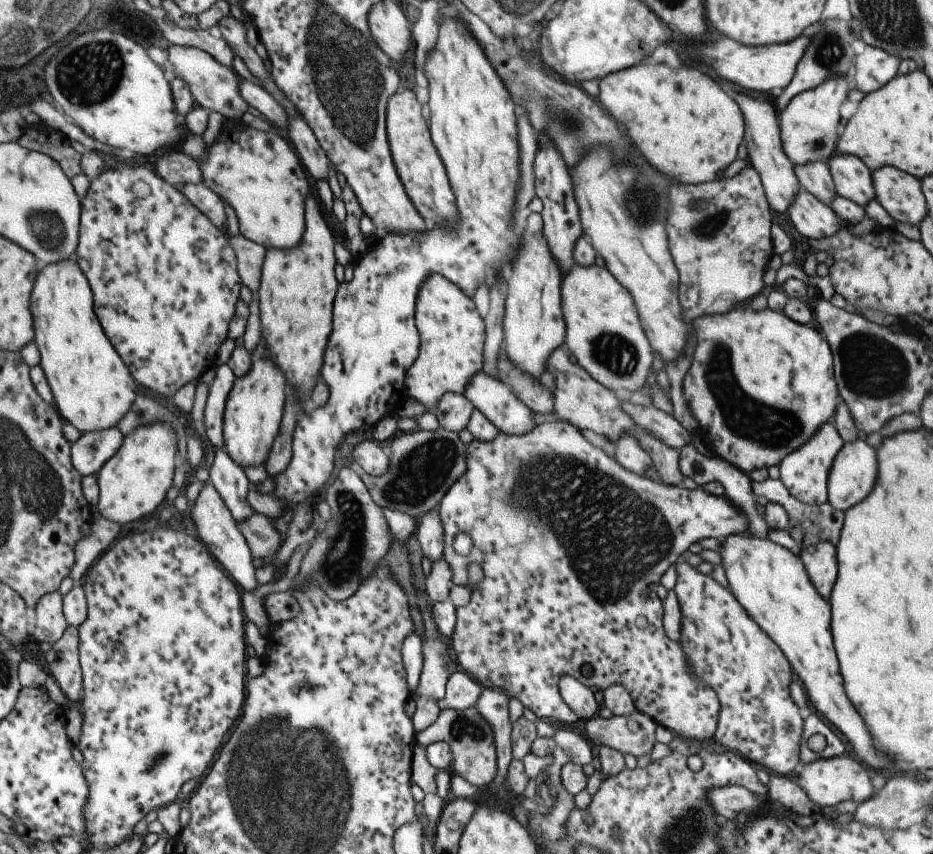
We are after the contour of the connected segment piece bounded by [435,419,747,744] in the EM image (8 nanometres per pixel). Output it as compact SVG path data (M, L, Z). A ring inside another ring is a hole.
M543 419L535 425L533 430L527 434L508 435L501 432L489 442L481 442L473 439L465 448L465 472L449 486L445 496L441 497L439 508L435 511L443 530L443 560L451 568L451 580L455 586L464 586L470 589L469 601L465 606L455 607L455 624L453 634L448 639L451 653L453 655L459 670L465 671L473 680L476 680L484 688L493 688L503 690L510 698L516 698L525 708L529 708L538 720L553 718L561 724L571 724L578 719L578 716L563 702L559 694L559 678L561 676L571 676L583 686L595 686L600 690L609 688L612 684L623 685L627 694L631 697L631 702L635 710L646 714L653 719L657 725L664 726L673 735L696 742L697 744L712 742L715 733L717 714L719 714L720 704L715 692L697 680L695 676L689 674L689 662L685 660L685 654L679 646L679 641L669 640L663 632L662 601L655 593L655 586L665 570L680 561L682 553L689 544L703 540L703 538L717 538L719 536L727 537L729 534L747 533L747 520L745 516L729 504L725 496L713 496L709 490L705 492L702 486L697 486L695 490L687 490L683 486L665 486L660 480L650 479L649 477L637 476L623 466L619 466L613 457L607 456L602 449L592 446L581 434L577 428L567 421ZM511 520L521 520L521 538L517 538L517 544L511 544L509 530ZM465 532L471 538L471 550L469 554L461 556L455 554L452 549L453 538ZM469 564L479 564L483 578L477 584L469 584L467 578L467 566ZM589 664L591 674L583 676L581 666Z

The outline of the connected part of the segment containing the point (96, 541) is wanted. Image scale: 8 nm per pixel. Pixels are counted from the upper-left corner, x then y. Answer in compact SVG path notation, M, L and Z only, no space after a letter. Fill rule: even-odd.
M95 518L89 527L89 534L85 538L81 538L75 544L75 562L69 570L69 578L75 582L80 583L86 570L93 564L99 556L101 550L105 550L109 543L121 536L122 526L111 522L111 520Z

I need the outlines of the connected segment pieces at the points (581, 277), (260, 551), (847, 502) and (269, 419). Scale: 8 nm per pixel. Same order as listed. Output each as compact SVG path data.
M574 263L567 278L563 278L561 282L561 310L565 320L565 346L575 356L576 364L594 378L595 382L619 394L638 390L646 383L653 362L652 348L641 330L631 294L615 280L612 274L609 274L608 270L605 270L605 267L595 264L579 266Z
M253 513L249 518L235 522L235 526L239 528L241 536L245 538L252 559L269 559L282 545L279 532L262 514Z
M855 438L853 442L843 442L843 446L835 454L829 474L827 474L827 504L835 510L846 511L853 504L861 502L871 492L871 488L875 484L875 476L877 476L875 450L859 438Z
M261 334L255 349L248 355L251 358L251 368L245 376L235 377L235 382L225 398L222 418L224 451L242 469L247 468L249 464L259 465L266 461L279 430L284 404L283 388L285 388L285 380L279 368L271 364L271 360L267 360L267 348Z

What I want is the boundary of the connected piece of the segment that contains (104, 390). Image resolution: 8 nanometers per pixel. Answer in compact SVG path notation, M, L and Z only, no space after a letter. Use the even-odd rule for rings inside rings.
M74 259L61 260L53 264L40 265L37 272L29 308L33 310L35 346L39 350L39 366L43 371L53 397L53 405L63 422L68 422L81 433L91 430L107 430L115 426L131 408L135 400L137 384L129 370L105 338L92 307L91 291L83 272Z

